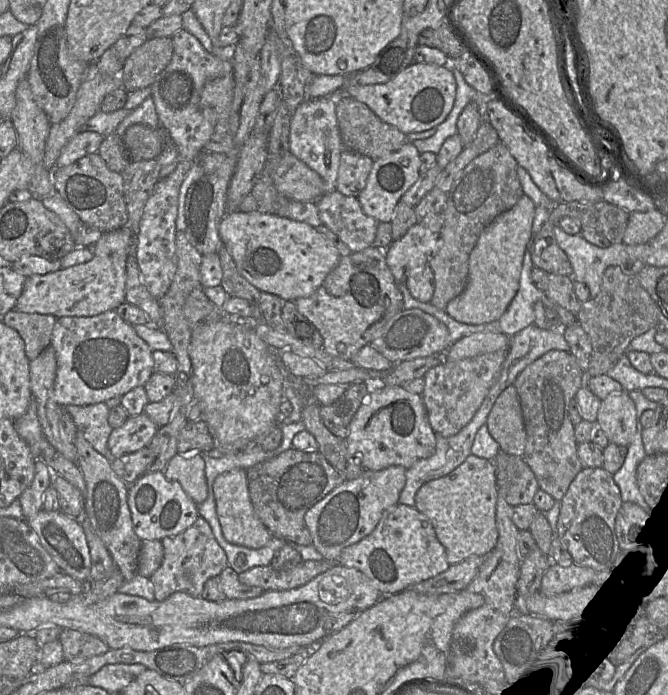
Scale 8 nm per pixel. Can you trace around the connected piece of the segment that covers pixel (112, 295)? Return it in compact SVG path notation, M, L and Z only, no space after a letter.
M128 225L103 232L95 243L94 256L90 261L27 277L15 309L24 313L53 315L57 318L89 317L116 310L126 302L126 262L131 239L132 230Z

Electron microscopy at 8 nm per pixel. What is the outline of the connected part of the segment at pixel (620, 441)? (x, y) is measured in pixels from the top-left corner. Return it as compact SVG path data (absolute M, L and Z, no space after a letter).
M629 392L612 393L601 400L596 425L603 430L610 443L628 448L637 433L636 406Z

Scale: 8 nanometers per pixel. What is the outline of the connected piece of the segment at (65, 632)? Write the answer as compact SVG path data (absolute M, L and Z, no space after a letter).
M68 628L61 630L58 639L62 644L64 660L72 663L81 663L110 649L97 636Z

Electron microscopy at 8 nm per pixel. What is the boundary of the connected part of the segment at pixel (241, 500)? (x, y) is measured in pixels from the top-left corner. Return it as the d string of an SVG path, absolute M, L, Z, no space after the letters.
M235 468L218 475L213 482L213 492L221 530L229 543L258 549L272 539L273 536L258 518L252 506L245 469Z

